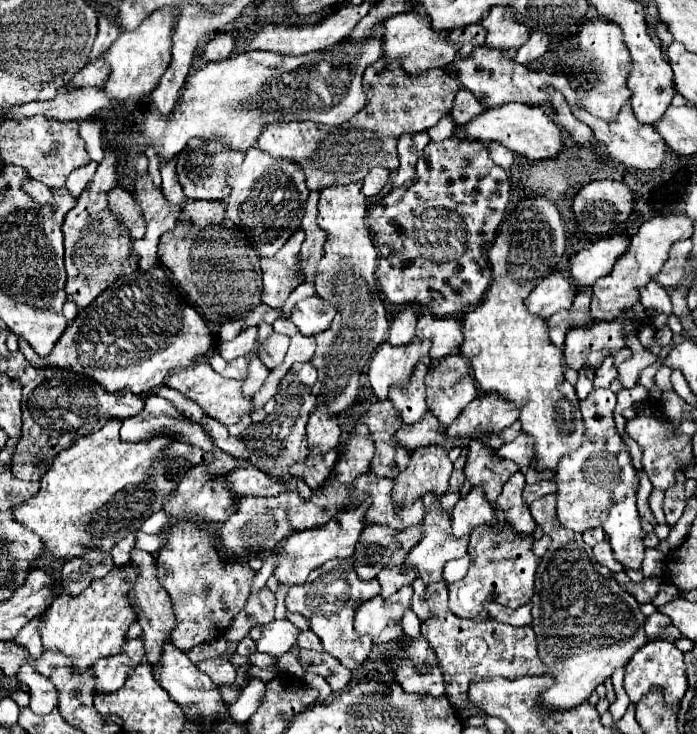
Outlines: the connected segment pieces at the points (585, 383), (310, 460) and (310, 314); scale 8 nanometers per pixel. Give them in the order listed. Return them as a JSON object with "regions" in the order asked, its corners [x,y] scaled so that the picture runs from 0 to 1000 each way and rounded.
{"regions":[[[[835,503],[829,522],[826,522],[826,538],[829,544],[841,544],[844,535],[849,533],[849,516],[852,516],[852,503]]],[[[479,612],[463,621],[458,619],[445,621],[443,619],[436,628],[422,631],[422,636],[416,639],[416,644],[425,647],[425,650],[430,650],[430,653],[436,653],[445,666],[456,666],[476,643],[484,624],[485,617]]],[[[448,402],[436,410],[428,410],[419,421],[416,437],[428,446],[433,456],[456,456],[459,451],[471,448],[479,435],[479,421],[462,405]]]]}

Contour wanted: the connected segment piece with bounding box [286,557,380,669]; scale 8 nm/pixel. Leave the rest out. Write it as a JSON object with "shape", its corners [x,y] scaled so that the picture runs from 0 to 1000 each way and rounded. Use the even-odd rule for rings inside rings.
{"shape":[[[508,759],[482,762],[459,775],[451,775],[436,797],[416,800],[416,808],[410,813],[410,830],[419,835],[430,835],[433,841],[442,843],[445,860],[462,871],[468,890],[482,895],[494,909],[511,911],[528,895],[534,884],[534,873],[516,868],[508,860],[508,835],[516,827],[516,822],[534,816],[542,808],[545,808],[545,794],[539,789],[534,792],[514,789],[508,778]]]}

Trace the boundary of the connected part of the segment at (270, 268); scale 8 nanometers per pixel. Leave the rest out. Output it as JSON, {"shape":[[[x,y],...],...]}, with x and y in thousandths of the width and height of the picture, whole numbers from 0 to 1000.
{"shape":[[[428,312],[407,337],[393,350],[376,350],[376,375],[379,375],[379,396],[376,410],[387,418],[405,418],[413,402],[428,391],[428,380],[422,380],[422,369],[428,369],[428,342],[436,328],[436,315]]]}

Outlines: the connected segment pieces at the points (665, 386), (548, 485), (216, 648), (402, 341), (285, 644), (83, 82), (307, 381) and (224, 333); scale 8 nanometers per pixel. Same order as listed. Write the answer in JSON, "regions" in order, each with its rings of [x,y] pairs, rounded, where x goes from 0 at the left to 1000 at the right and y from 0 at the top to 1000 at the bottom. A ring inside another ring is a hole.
{"regions":[[[[950,497],[950,500],[941,505],[941,514],[938,514],[938,519],[941,519],[941,525],[944,525],[950,533],[964,533],[961,508],[964,508],[964,503],[961,503],[961,500],[956,500],[956,497]]],[[[775,655],[775,658],[766,658],[766,661],[755,661],[752,683],[763,685],[766,680],[775,680],[778,674],[786,674],[786,672],[795,672],[795,669],[798,669],[795,655]]],[[[307,871],[307,876],[290,876],[278,884],[273,884],[267,892],[273,895],[275,903],[290,903],[301,895],[310,895],[310,892],[319,892],[324,887],[324,873],[321,871]]],[[[594,418],[577,421],[565,432],[565,437],[560,443],[557,467],[562,467],[562,470],[585,470],[597,456],[597,435],[600,435],[600,426],[597,426]]],[[[390,846],[385,851],[376,851],[376,871],[367,876],[370,887],[405,895],[410,887],[425,881],[430,857],[419,851],[416,846]]],[[[138,80],[138,86],[126,86],[118,97],[112,97],[103,108],[109,119],[149,119],[152,102],[158,102],[158,91],[152,91],[149,80]]],[[[442,492],[442,495],[433,495],[430,503],[425,503],[425,514],[430,514],[430,519],[442,527],[448,527],[453,522],[453,505],[451,505],[451,497]]],[[[327,437],[327,440],[321,440],[319,448],[316,448],[316,454],[313,454],[316,465],[336,462],[336,456],[341,456],[347,451],[347,446],[350,446],[350,437]]]]}

